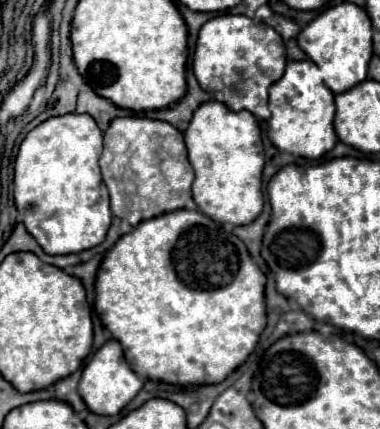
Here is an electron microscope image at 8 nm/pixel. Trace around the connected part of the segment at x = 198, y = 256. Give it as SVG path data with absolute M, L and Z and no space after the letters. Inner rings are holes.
M176 209L152 219L142 221L134 227L132 233L122 235L114 247L106 253L104 261L98 267L96 275L96 301L94 309L100 315L104 327L112 333L114 339L120 341L124 349L124 359L132 367L132 371L144 379L158 379L174 385L210 385L210 383L222 383L238 365L246 361L246 357L254 351L258 337L266 325L266 301L264 301L264 285L266 275L260 271L260 267L254 267L254 261L246 249L246 245L230 231L226 231L220 223L212 221L198 209Z

